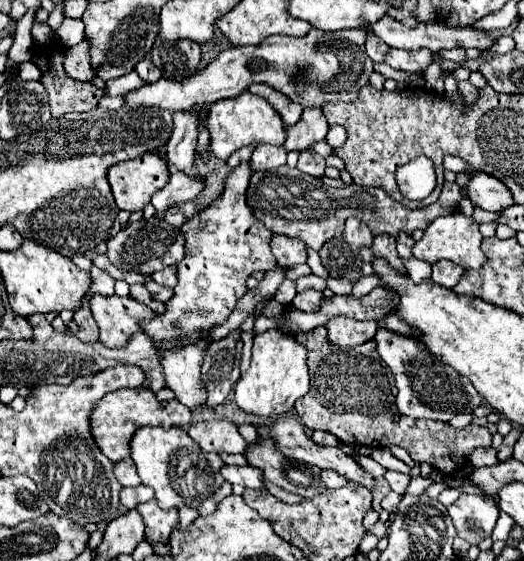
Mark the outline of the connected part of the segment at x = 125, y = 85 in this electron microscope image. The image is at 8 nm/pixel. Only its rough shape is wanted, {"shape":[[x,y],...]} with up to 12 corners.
{"shape":[[136,71],[106,81],[104,93],[124,95],[142,87]]}

